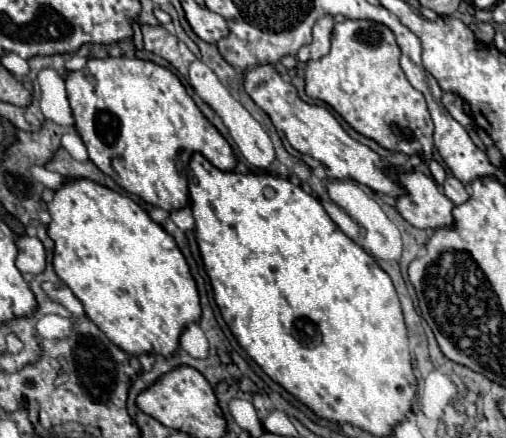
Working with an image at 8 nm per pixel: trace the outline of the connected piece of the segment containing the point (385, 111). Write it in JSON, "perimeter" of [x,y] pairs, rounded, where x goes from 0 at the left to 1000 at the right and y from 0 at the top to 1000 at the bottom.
{"perimeter":[[[678,48],[658,62],[654,80],[654,116],[626,135],[607,139],[603,153],[603,212],[615,226],[634,226],[654,240],[706,304],[745,322],[757,340],[800,349],[800,354],[832,354],[836,368],[848,377],[856,409],[872,422],[883,404],[879,386],[856,368],[856,281],[844,253],[844,235],[832,208],[816,203],[804,185],[792,148],[789,148],[789,107],[777,75],[749,53],[737,48]]]}

